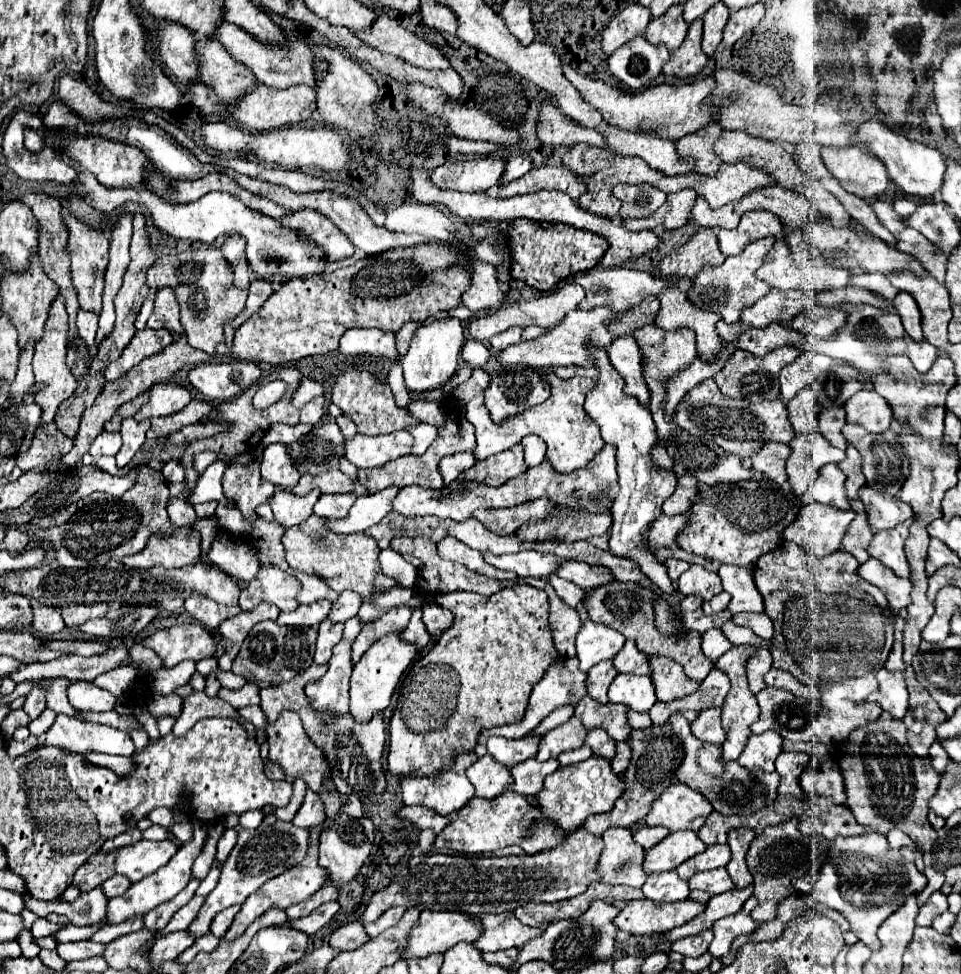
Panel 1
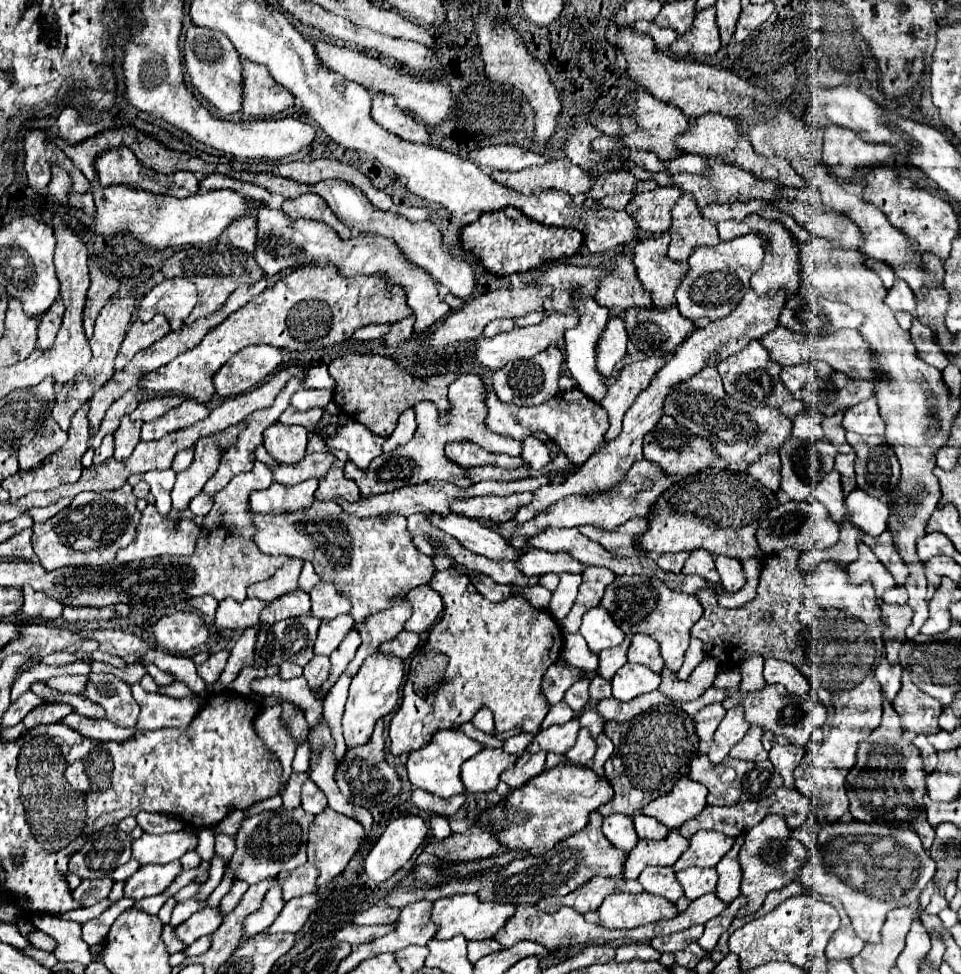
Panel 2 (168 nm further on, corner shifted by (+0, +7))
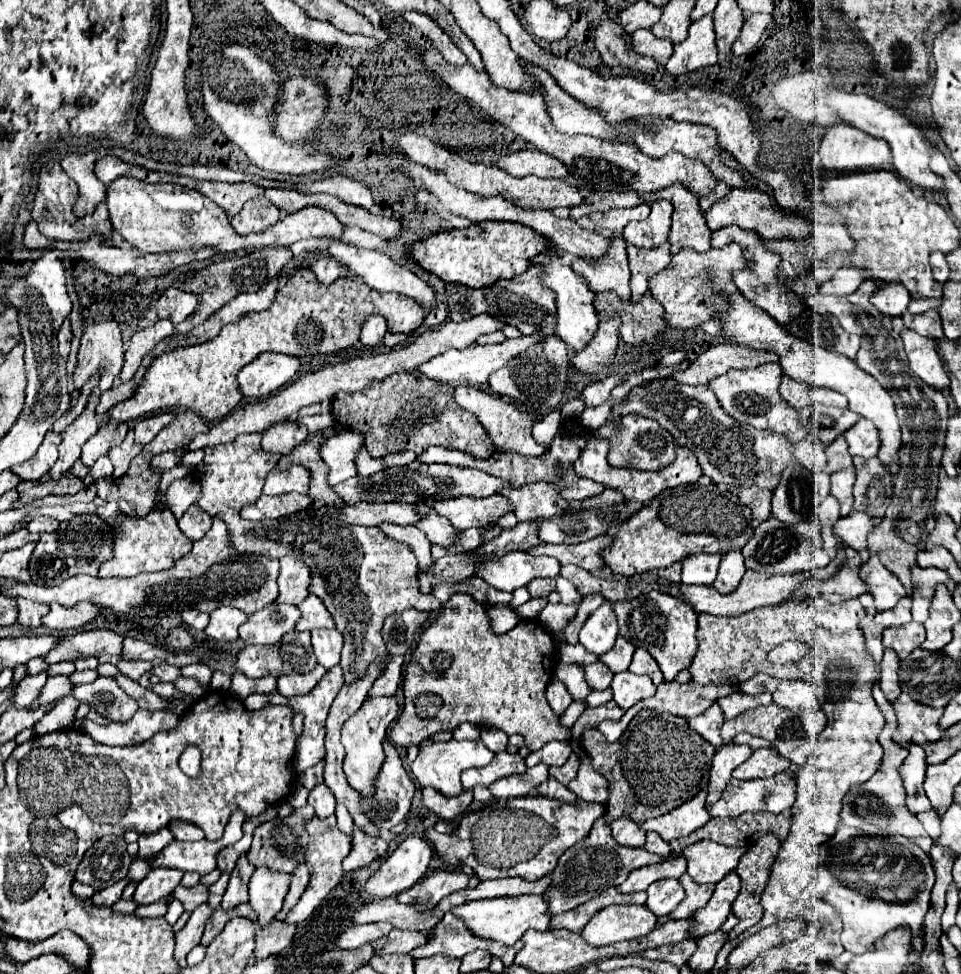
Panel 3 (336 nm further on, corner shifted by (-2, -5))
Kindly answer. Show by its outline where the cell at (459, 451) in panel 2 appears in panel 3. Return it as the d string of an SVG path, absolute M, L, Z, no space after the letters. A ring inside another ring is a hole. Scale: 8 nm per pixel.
M559 432L557 440L553 442L553 446L545 454L541 454L537 458L527 458L527 456L511 454L511 452L495 452L489 458L475 458L469 452L461 452L461 450L455 450L455 448L443 448L443 446L427 448L419 458L421 458L421 462L429 462L429 464L431 462L443 462L443 464L461 466L461 468L479 468L479 470L485 470L491 476L499 476L499 478L507 480L511 486L523 486L523 484L533 484L533 482L553 482L553 484L561 486L563 498L567 498L567 500L583 500L583 498L601 494L605 490L603 484L597 484L597 482L587 480L587 478L579 478L575 474L575 470L573 470L573 462L577 460L579 450L583 448L583 444L585 444L583 438L569 440L567 436L563 436Z

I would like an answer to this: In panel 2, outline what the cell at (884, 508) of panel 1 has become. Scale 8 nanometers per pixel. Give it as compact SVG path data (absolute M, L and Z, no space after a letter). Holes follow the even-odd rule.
M855 488L847 498L847 516L851 524L855 524L861 532L869 536L879 536L887 530L887 518L889 518L889 506L881 500L869 496L867 492L861 492Z

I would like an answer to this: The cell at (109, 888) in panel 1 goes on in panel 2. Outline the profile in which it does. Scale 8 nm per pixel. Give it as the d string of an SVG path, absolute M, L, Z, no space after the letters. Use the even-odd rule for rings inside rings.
M131 858L131 860L129 860L127 864L123 864L121 868L115 868L111 876L113 876L113 880L127 880L129 876L133 876L133 874L139 870L139 866L141 866L141 864L139 864L135 858Z

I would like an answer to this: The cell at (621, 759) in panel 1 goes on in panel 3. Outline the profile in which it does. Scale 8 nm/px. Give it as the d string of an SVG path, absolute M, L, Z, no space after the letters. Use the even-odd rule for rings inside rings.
M581 750L581 768L579 768L579 774L567 786L579 798L583 798L587 802L601 802L601 804L605 804L607 796L609 796L609 792L607 792L607 778L593 768L591 756L585 750Z

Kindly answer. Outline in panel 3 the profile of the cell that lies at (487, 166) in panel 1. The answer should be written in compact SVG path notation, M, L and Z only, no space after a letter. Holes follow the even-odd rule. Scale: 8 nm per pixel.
M523 150L503 156L495 164L515 178L537 176L537 178L567 178L567 168L557 160L539 150Z

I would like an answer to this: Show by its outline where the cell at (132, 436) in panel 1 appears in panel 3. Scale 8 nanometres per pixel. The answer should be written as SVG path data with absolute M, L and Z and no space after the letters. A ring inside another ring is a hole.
M129 430L129 432L127 432L127 438L125 438L119 446L111 448L111 452L109 452L109 458L111 458L113 466L115 466L113 476L115 476L115 478L125 476L131 460L133 460L141 450L143 450L143 446L139 446L139 444L133 442L133 432Z

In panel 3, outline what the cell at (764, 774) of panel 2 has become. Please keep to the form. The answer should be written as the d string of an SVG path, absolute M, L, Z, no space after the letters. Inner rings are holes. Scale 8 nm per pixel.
M775 774L771 778L759 778L759 780L731 780L731 784L727 784L727 788L723 790L721 798L711 804L707 808L707 812L711 816L719 816L719 818L725 818L725 816L739 816L743 812L759 812L759 810L767 810L767 812L783 812L783 810L789 810L795 802L795 776L791 774Z

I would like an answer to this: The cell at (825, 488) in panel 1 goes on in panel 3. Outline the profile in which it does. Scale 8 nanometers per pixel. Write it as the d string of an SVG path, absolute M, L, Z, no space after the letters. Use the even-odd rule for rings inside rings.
M827 496L823 500L823 504L819 506L819 528L821 528L821 536L825 540L825 550L833 556L835 554L835 546L837 546L837 538L833 534L833 524L839 520L839 502L831 496Z

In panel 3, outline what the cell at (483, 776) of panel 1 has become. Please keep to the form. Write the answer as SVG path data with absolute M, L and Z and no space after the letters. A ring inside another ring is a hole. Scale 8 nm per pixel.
M499 752L495 754L493 762L485 768L475 768L467 770L461 774L461 784L463 790L473 790L477 784L481 786L491 786L493 782L513 776L513 774L523 774L527 770L525 760L519 754L509 754L509 752Z

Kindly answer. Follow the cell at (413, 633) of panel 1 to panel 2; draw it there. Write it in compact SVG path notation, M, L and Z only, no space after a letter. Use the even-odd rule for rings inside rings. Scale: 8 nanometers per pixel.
M401 632L401 636L397 636L397 640L391 640L389 644L381 646L381 652L385 656L393 656L393 658L401 658L405 660L419 644L419 636L411 634L411 632Z

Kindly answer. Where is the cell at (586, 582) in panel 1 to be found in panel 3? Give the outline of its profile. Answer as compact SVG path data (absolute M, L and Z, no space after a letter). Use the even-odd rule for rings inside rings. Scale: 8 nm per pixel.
M509 552L503 558L487 556L477 574L491 586L515 592L521 586L527 586L529 582L537 578L557 578L561 570L561 564L551 556L531 556L529 552Z

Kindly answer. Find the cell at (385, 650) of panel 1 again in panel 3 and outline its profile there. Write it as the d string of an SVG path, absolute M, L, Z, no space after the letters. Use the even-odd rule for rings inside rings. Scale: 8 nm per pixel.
M381 696L381 698L367 698L359 712L355 712L355 716L351 716L341 730L341 742L345 746L345 776L347 782L363 796L371 796L373 794L373 780L379 774L379 768L385 760L383 754L383 738L387 734L389 724L397 718L399 706L397 706L397 698L395 696Z

